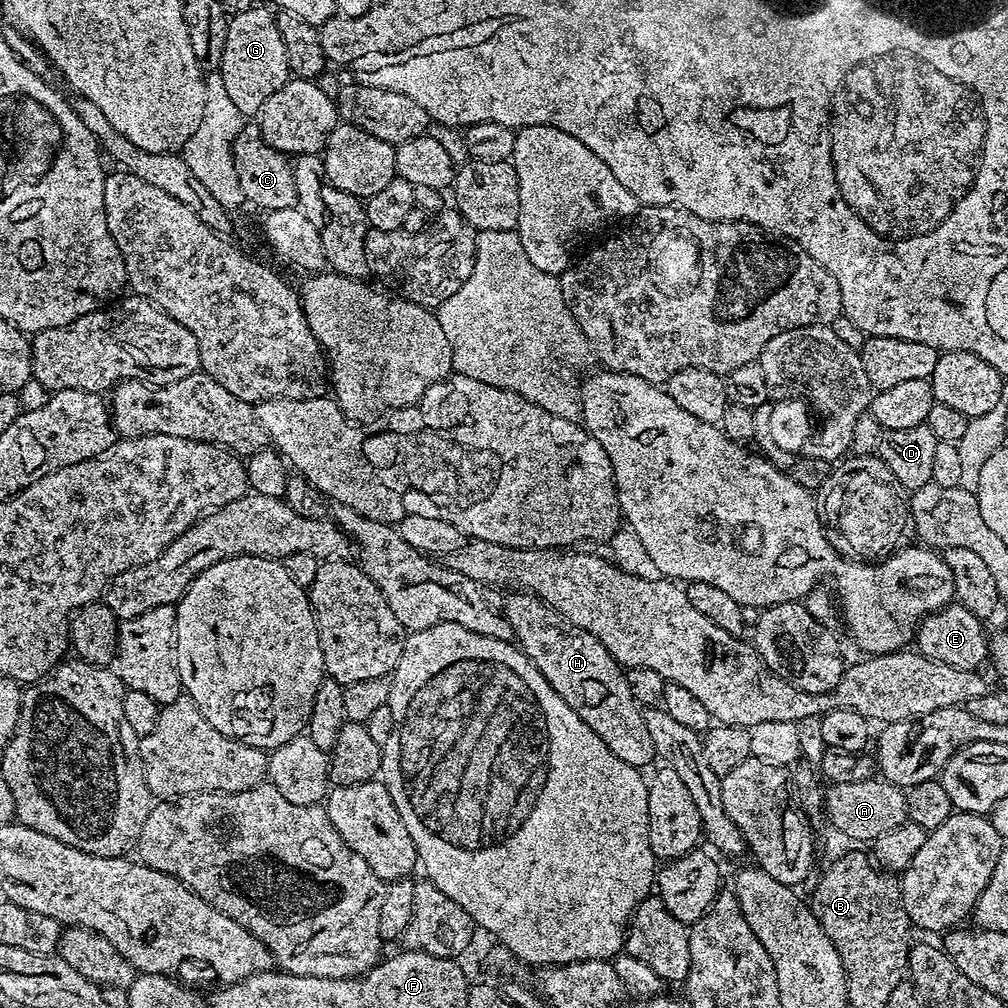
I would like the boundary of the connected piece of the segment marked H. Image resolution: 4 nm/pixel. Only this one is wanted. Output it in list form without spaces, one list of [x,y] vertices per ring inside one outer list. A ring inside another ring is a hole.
[[[512,590],[507,593],[502,607],[502,615],[510,622],[512,635],[521,652],[550,682],[550,686],[610,746],[617,758],[622,758],[630,766],[641,770],[651,760],[657,759],[654,741],[650,738],[650,730],[646,730],[646,722],[641,705],[630,694],[630,686],[624,677],[625,669],[613,658],[586,630],[574,626],[561,618],[549,604],[542,602],[537,596],[523,590]]]

